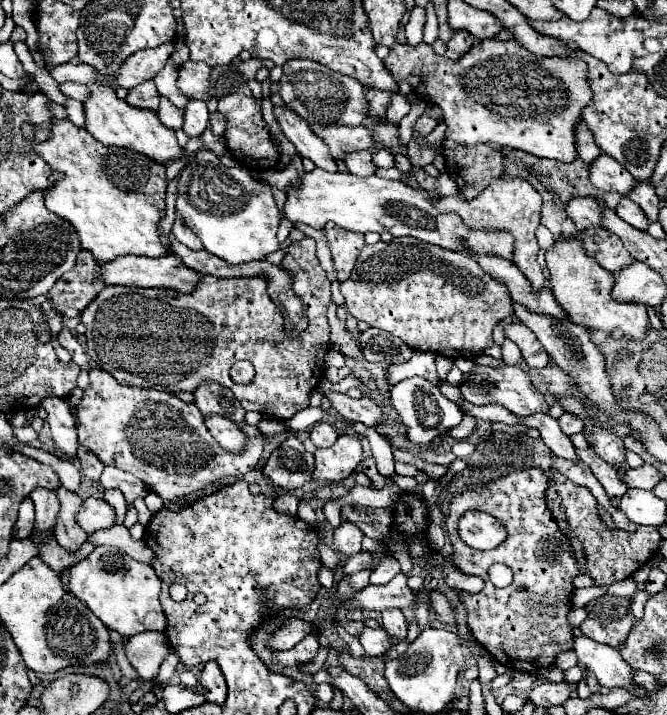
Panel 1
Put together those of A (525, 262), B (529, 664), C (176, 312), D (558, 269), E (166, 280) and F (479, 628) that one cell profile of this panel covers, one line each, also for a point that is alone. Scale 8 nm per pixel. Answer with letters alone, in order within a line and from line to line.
A
B F
C
D
E

